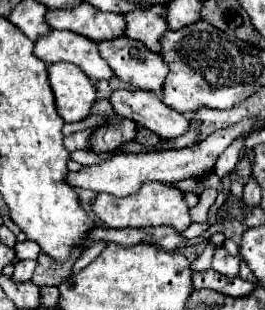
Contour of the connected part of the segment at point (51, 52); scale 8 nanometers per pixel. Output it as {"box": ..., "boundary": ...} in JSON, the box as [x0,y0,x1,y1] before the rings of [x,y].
{"box":[33,30,113,82],"boundary":[[[51,30],[47,36],[37,38],[33,54],[45,64],[69,62],[79,66],[93,82],[113,78],[113,70],[101,58],[97,44],[85,36],[73,32]]]}

